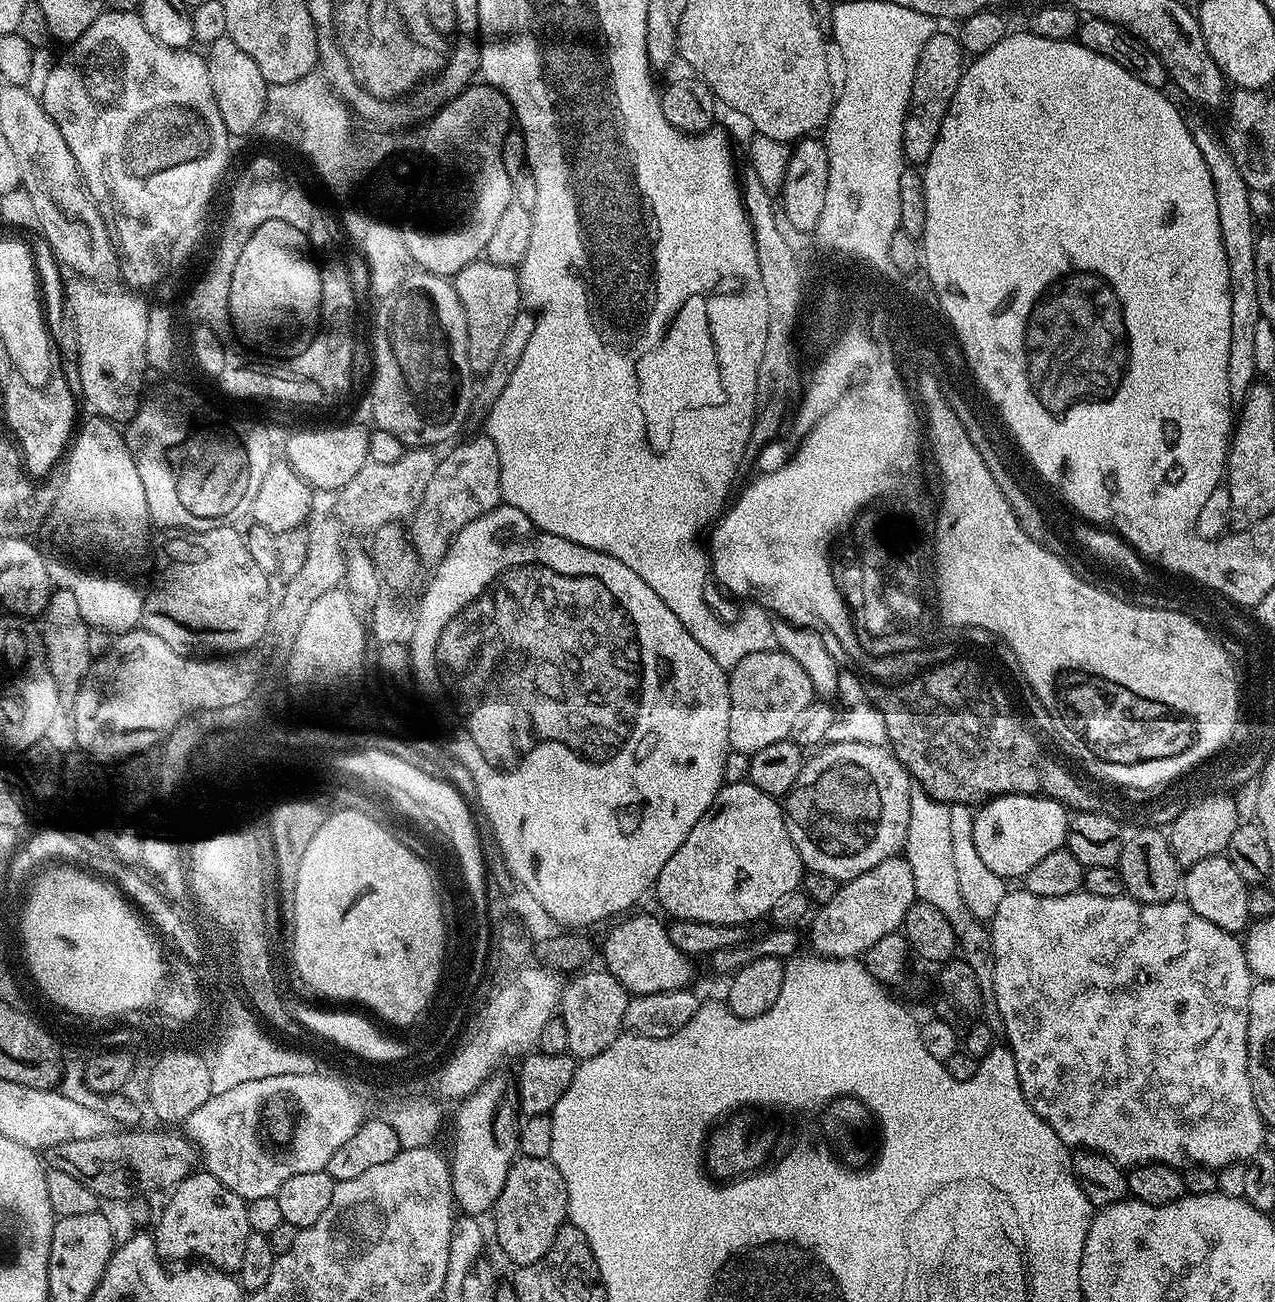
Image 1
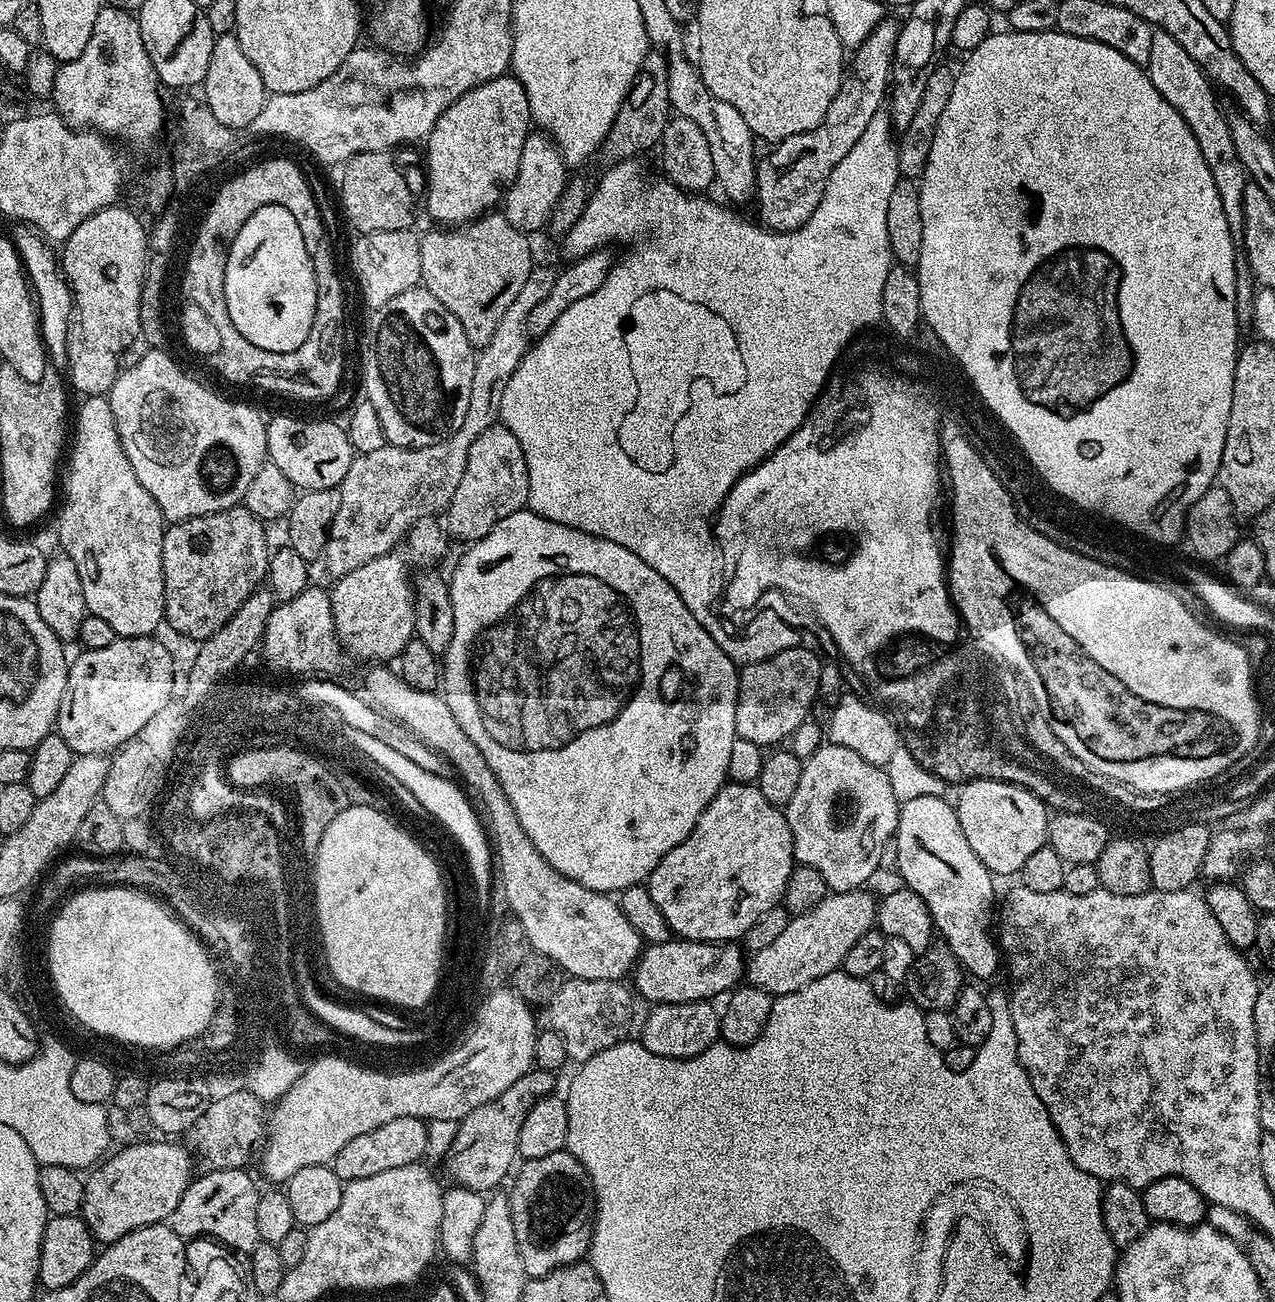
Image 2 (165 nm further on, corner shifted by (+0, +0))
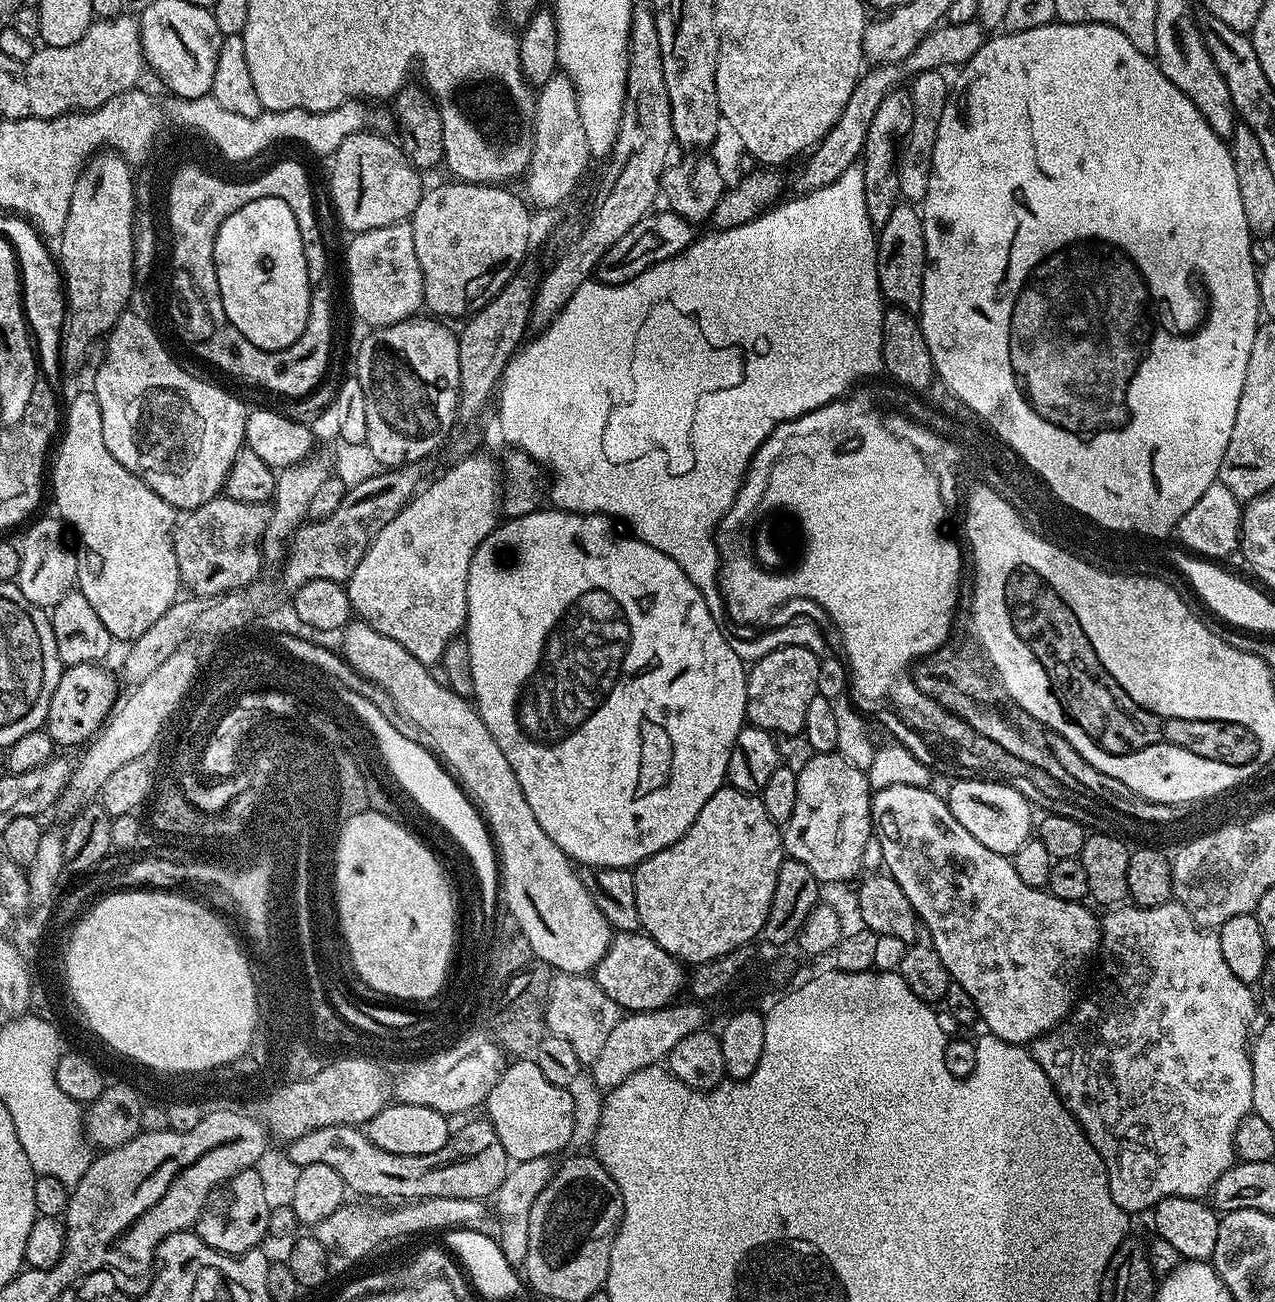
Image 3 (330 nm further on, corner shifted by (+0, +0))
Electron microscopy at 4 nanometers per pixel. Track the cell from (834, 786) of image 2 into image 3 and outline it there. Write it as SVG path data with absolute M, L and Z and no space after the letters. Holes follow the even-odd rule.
M835 751L817 752L809 757L804 765L799 765L796 773L798 798L794 798L794 814L790 814L787 824L782 828L784 851L791 859L802 862L802 866L806 866L806 870L810 870L810 874L814 874L821 885L840 884L843 880L855 881L861 875L860 867L868 852L868 839L871 841L874 836L873 790L868 785L866 772L856 769Z

